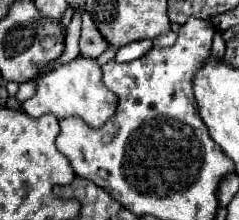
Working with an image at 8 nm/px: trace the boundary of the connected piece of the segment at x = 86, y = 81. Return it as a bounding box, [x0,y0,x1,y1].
[23,58,117,128]

